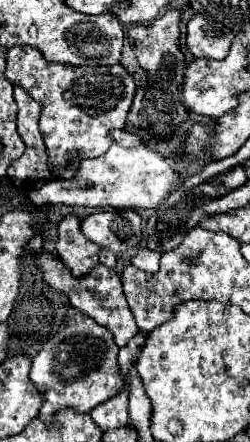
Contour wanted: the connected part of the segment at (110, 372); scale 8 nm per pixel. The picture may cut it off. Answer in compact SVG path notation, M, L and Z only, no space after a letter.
M68 307L66 325L62 325L56 337L48 341L44 349L34 357L30 379L42 393L44 403L40 417L46 423L50 423L50 417L62 407L90 413L96 405L126 389L126 379L122 379L118 367L118 345L114 343L114 337L106 327L100 327L94 319L86 317L74 307Z

